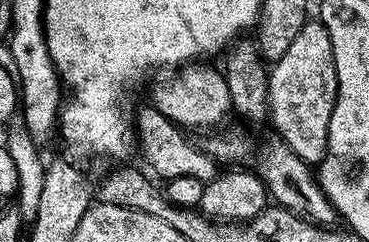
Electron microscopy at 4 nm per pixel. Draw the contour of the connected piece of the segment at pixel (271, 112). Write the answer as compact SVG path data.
M308 20L304 28L292 40L288 52L280 56L280 60L269 67L268 77L270 79L270 96L268 99L268 118L278 137L282 138L304 160L307 164L321 163L326 155L328 144L328 124L332 120L332 112L338 95L338 77L336 76L336 60L332 52L332 40L328 36L328 28L324 28L321 21Z

